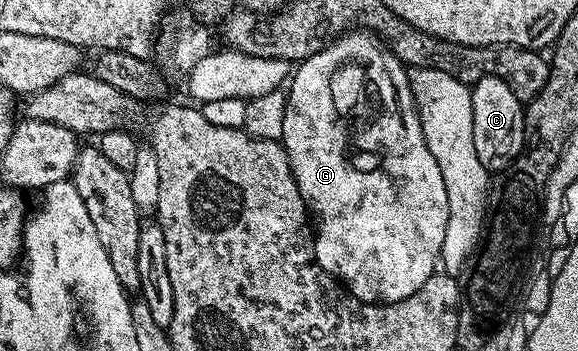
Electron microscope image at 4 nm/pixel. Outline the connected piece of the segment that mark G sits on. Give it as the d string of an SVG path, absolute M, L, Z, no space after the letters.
M360 33L348 35L335 41L332 46L318 51L318 55L310 55L295 66L290 84L286 89L288 106L286 119L282 123L282 144L292 168L292 175L298 185L298 191L302 195L304 204L308 206L309 214L314 218L314 260L330 276L343 283L347 292L359 301L387 303L401 301L414 295L414 291L418 291L418 287L422 287L422 283L426 283L426 279L430 279L433 273L437 272L441 264L442 239L446 239L448 196L442 171L424 142L420 130L420 118L415 112L410 111L409 106L407 109L406 106L400 105L399 99L396 98L396 85L392 82L387 67L383 65L385 54L383 52L380 54L375 44L377 45L377 42L371 36Z

